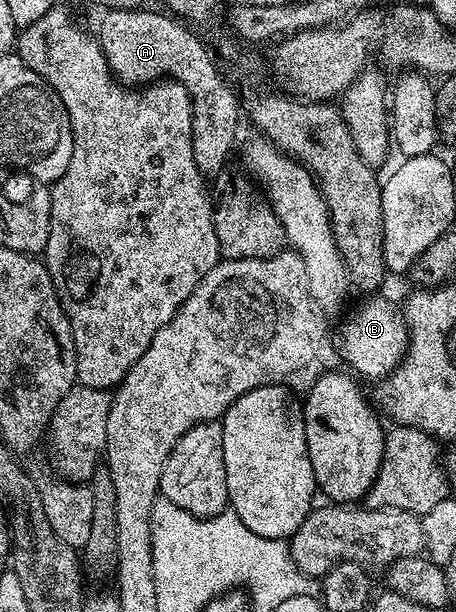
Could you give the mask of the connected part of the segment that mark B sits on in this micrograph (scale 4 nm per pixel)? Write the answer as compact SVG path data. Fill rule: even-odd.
M366 297L362 304L338 327L338 351L345 366L359 376L381 381L402 364L410 332L406 329L405 314L390 299ZM359 371L359 372L358 372ZM362 374L362 375L361 375Z

